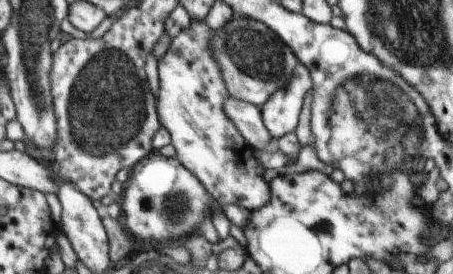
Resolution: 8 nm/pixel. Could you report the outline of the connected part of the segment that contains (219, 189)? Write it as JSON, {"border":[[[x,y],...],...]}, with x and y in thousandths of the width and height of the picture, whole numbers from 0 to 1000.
{"border":[[[453,80],[424,88],[417,102],[391,124],[364,204],[349,212],[349,310],[344,314],[344,401],[355,464],[377,496],[377,526],[391,555],[391,580],[404,609],[426,635],[448,672],[461,715],[486,759],[501,745],[523,745],[550,770],[581,759],[594,737],[594,668],[581,657],[581,606],[563,577],[558,544],[519,467],[519,453],[492,409],[492,365],[506,358],[506,336],[488,277],[488,248],[466,197],[461,146],[475,131],[475,113]]]}

